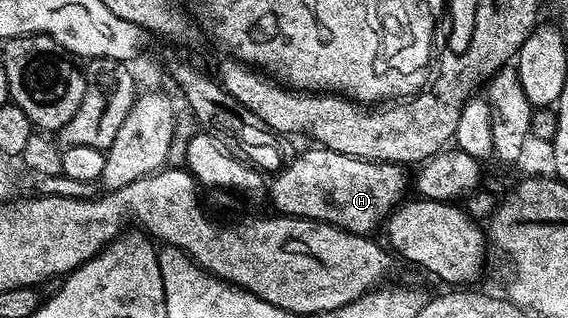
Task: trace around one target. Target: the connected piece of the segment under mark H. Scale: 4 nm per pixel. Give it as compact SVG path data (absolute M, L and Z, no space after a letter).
M312 148L303 150L294 161L292 158L272 178L267 194L278 214L309 217L313 221L338 225L348 233L369 235L406 200L405 188L411 185L410 174L409 177L405 174L408 173L406 166L386 161L364 161L351 155L339 155L339 151Z

